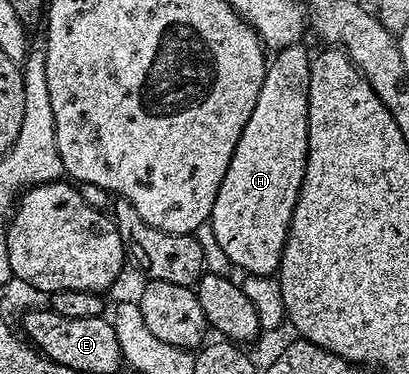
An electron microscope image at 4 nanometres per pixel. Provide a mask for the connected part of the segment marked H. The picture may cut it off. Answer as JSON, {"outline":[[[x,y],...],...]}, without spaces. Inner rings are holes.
{"outline":[[[299,42],[284,47],[267,60],[262,89],[258,89],[258,101],[254,105],[254,113],[250,113],[250,121],[246,121],[242,137],[238,137],[234,157],[230,157],[230,169],[226,169],[226,177],[222,177],[222,185],[214,201],[210,225],[214,229],[214,237],[218,237],[218,245],[222,245],[226,257],[230,257],[233,268],[241,267],[252,275],[275,276],[279,272],[282,249],[288,240],[294,205],[298,201],[306,169],[312,59],[304,46],[303,42]]]}

